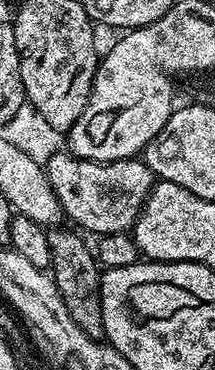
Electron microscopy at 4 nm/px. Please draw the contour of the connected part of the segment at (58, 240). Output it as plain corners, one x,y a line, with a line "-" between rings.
52,227
47,233
51,254
51,275
66,302
69,314
78,327
91,337
100,337
104,330
104,318
101,312
100,280
102,271
94,254
87,246
86,237
76,229

